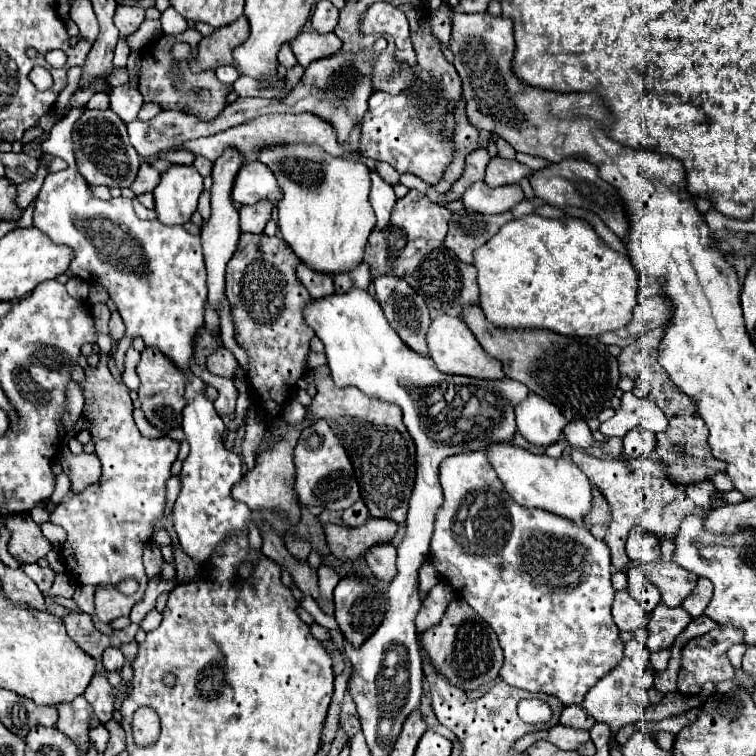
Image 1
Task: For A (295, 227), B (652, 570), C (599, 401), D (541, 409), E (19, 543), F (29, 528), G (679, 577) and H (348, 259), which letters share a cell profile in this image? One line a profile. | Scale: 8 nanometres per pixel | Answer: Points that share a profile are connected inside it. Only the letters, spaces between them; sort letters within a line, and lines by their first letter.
A H
B G
C
D
E F

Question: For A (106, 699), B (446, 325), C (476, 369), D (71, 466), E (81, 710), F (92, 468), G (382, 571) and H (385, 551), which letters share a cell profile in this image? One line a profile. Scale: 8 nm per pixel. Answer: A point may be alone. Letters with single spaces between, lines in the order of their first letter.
A
B C
D F
E
G H

